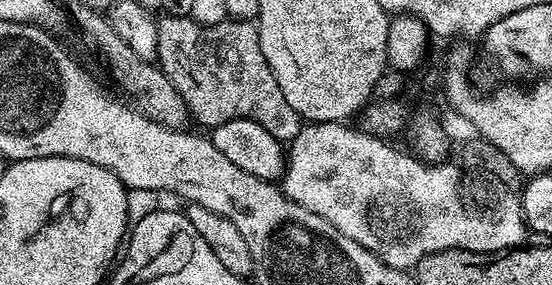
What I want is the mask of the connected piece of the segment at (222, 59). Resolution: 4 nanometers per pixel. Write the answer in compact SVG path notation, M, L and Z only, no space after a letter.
M161 16L158 21L158 51L155 60L170 83L182 95L193 122L215 127L230 119L250 119L266 127L274 139L290 143L300 134L302 119L286 103L258 39L255 24L248 19L229 19L217 25L199 25L187 17Z

